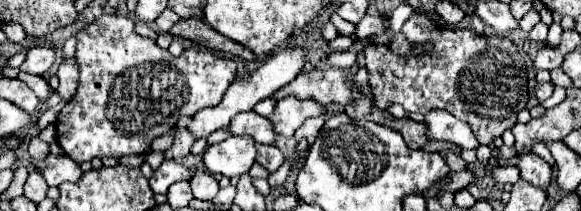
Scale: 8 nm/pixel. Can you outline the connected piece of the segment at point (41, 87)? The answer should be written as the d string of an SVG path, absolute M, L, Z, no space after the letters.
M19 72L19 78L21 78L21 82L25 82L25 84L37 94L37 98L43 100L43 102L45 102L51 94L55 94L41 76L31 76L31 74L25 74L25 72Z

